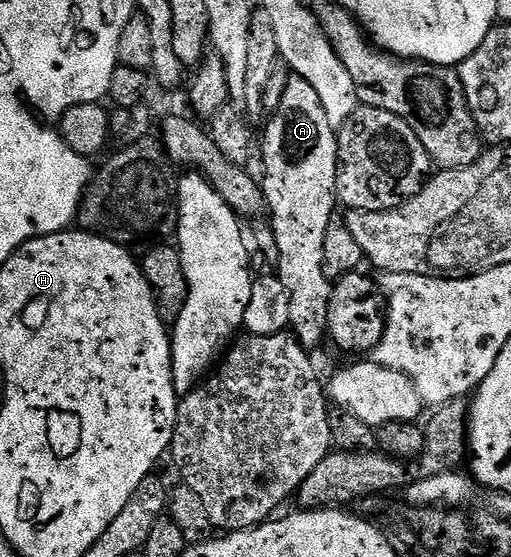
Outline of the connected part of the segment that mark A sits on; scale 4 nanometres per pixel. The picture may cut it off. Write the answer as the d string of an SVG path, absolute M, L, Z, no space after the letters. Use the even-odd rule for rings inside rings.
M291 76L287 87L280 96L278 110L269 115L270 123L266 131L260 134L260 162L266 175L260 178L265 209L270 210L268 225L274 231L279 260L276 275L282 282L289 296L288 316L289 329L299 345L307 352L321 344L327 337L326 321L330 307L331 279L324 276L324 232L328 232L330 219L335 217L336 210L336 176L338 175L338 136L336 127L328 124L328 116L320 104L320 96L312 92L312 84L300 76Z

